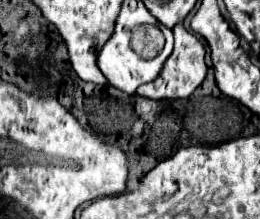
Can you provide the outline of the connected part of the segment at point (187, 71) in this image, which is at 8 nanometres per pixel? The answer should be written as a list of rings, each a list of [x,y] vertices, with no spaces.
[[[182,24],[174,26],[174,52],[168,56],[168,60],[164,62],[164,68],[160,72],[160,76],[154,82],[148,82],[144,86],[140,86],[140,90],[136,90],[138,96],[150,98],[150,100],[178,100],[178,98],[188,98],[206,78],[206,64],[204,64],[204,44],[200,42],[200,38],[196,38],[194,34],[190,34]]]

